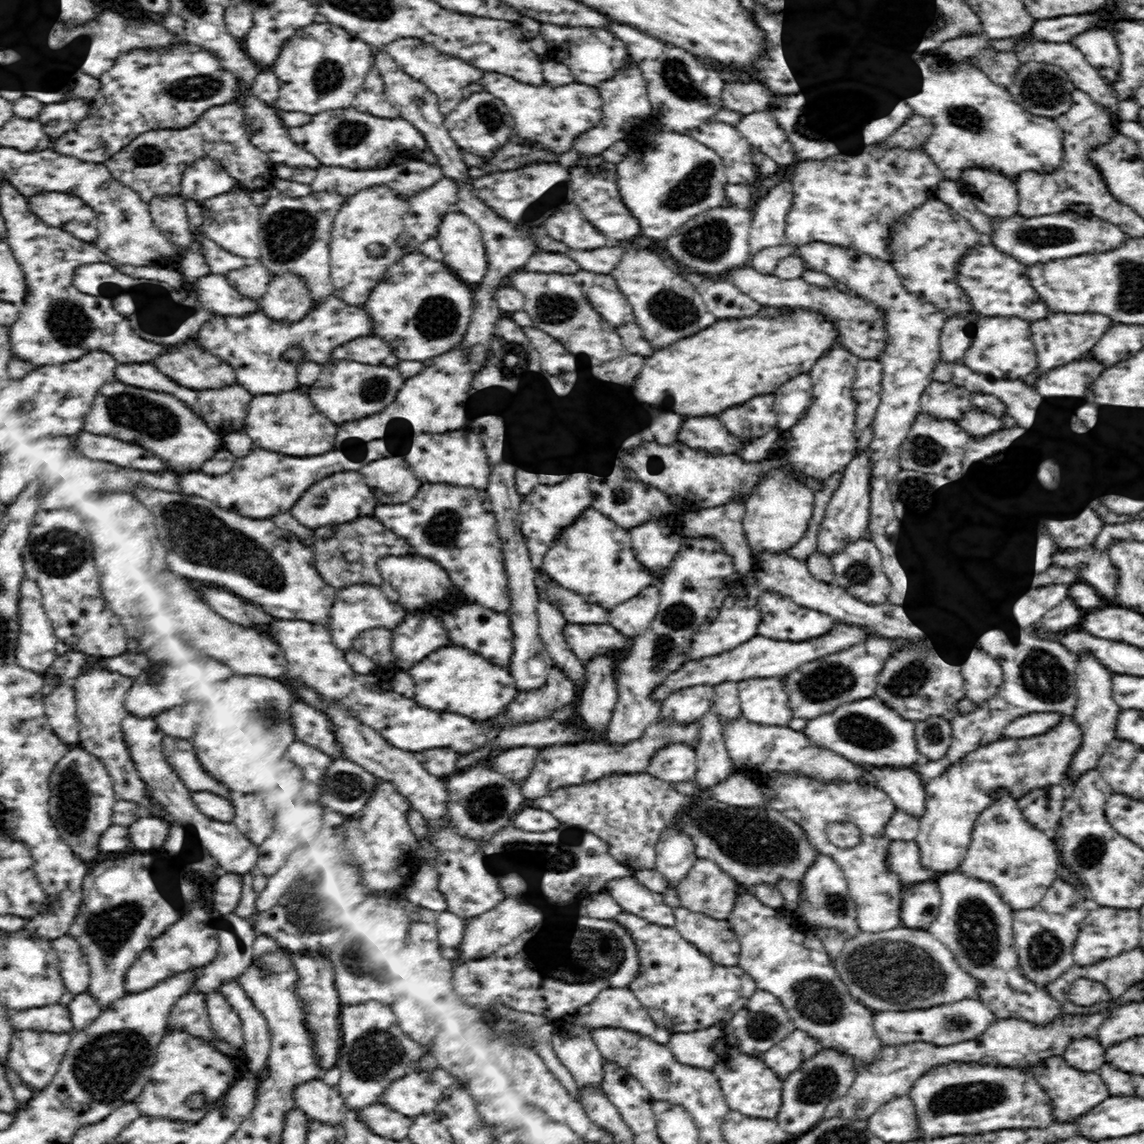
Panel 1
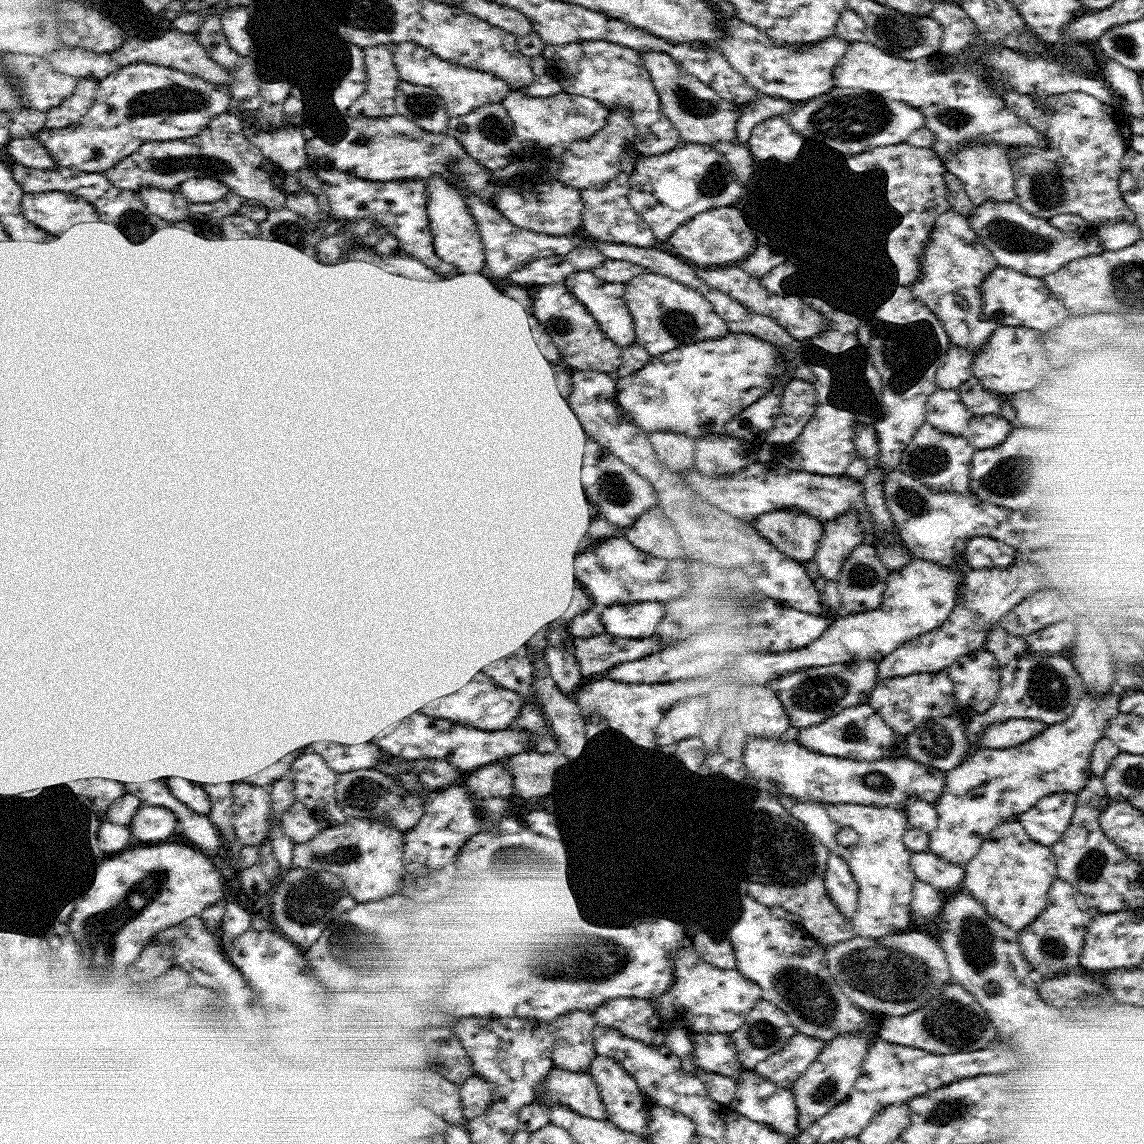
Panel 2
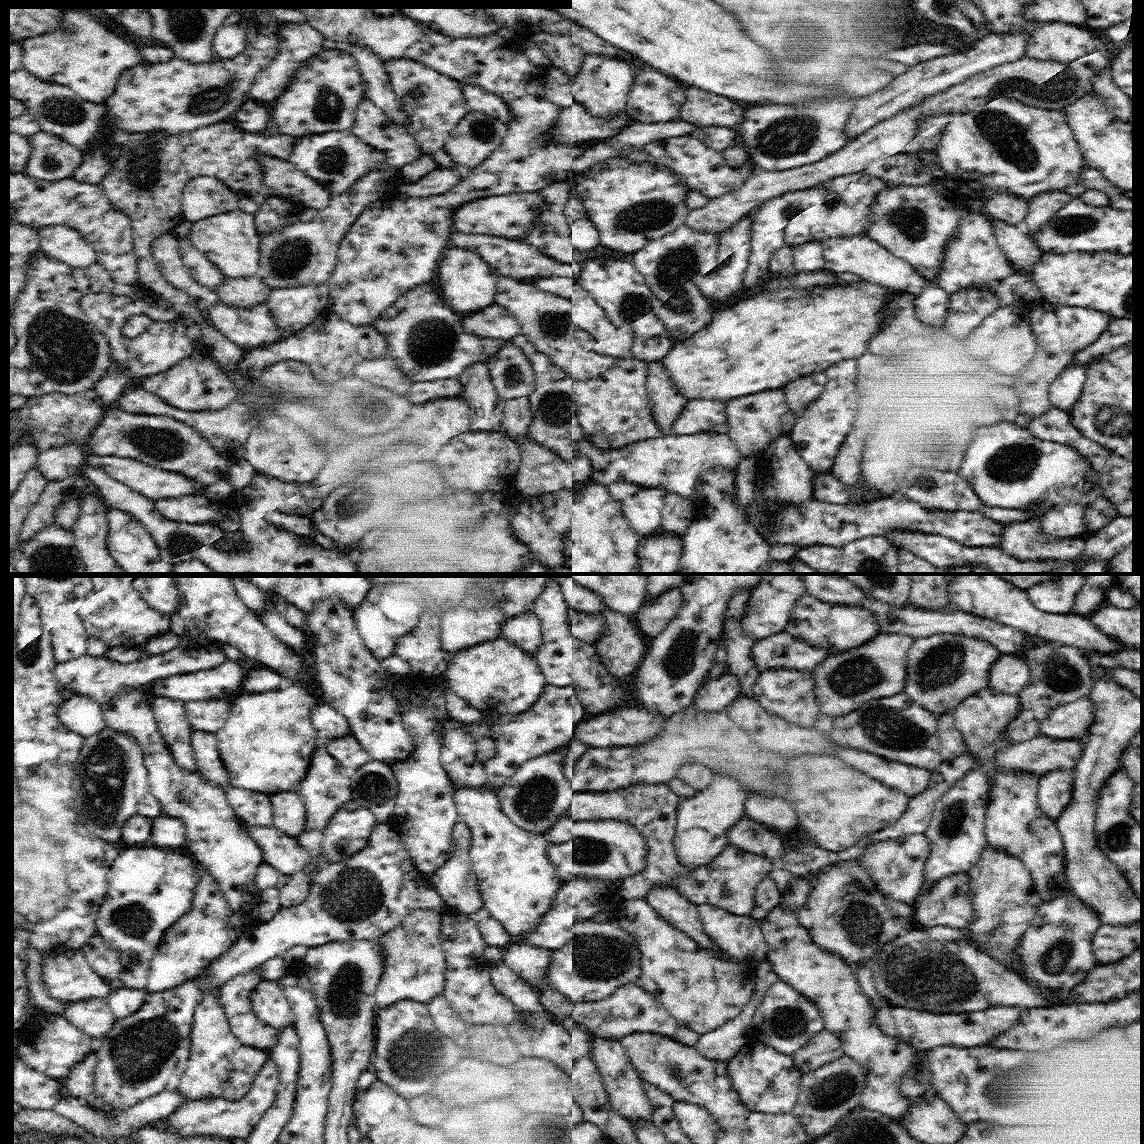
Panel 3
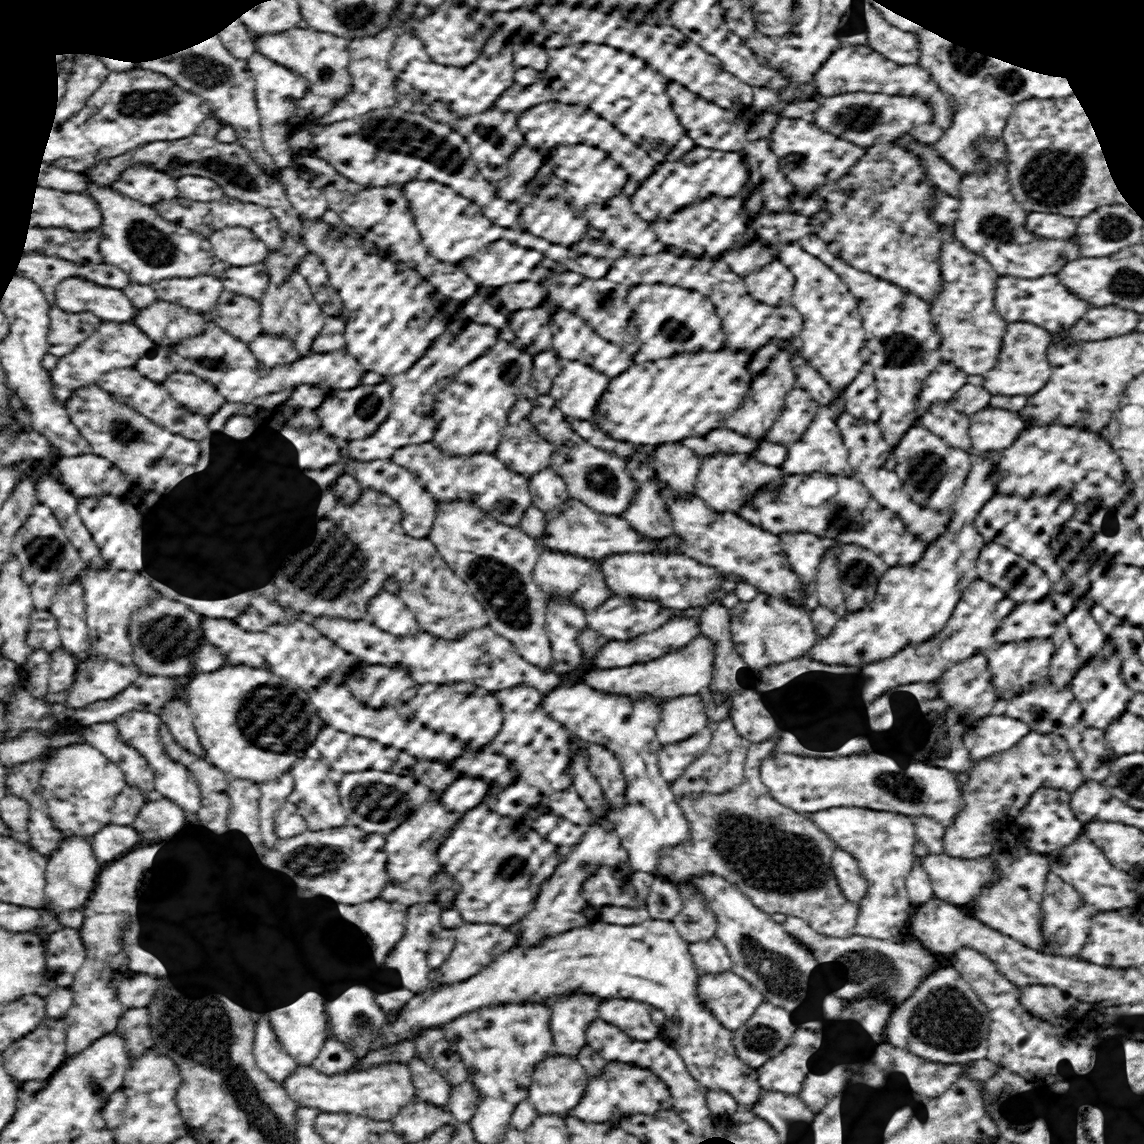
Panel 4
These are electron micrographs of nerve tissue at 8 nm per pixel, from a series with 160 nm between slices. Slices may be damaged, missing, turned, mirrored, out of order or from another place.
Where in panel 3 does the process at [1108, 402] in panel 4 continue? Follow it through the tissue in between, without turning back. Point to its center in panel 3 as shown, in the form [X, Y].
[1067, 388]

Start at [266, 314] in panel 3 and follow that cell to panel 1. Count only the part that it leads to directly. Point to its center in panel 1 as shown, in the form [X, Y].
[216, 292]

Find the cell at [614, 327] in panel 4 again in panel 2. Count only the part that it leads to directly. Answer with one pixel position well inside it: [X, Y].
[606, 302]

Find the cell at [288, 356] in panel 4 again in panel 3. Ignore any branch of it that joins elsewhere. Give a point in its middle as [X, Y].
[293, 309]

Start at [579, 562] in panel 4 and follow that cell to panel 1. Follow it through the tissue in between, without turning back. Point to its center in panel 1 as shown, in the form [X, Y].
[552, 622]

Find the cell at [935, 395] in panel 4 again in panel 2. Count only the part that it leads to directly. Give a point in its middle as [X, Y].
[956, 366]

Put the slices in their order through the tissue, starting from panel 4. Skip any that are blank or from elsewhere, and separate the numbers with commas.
4, 2, 1, 3

